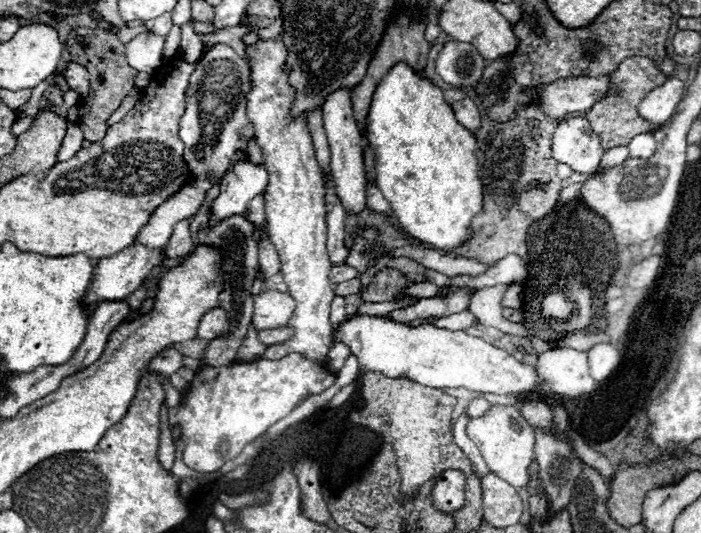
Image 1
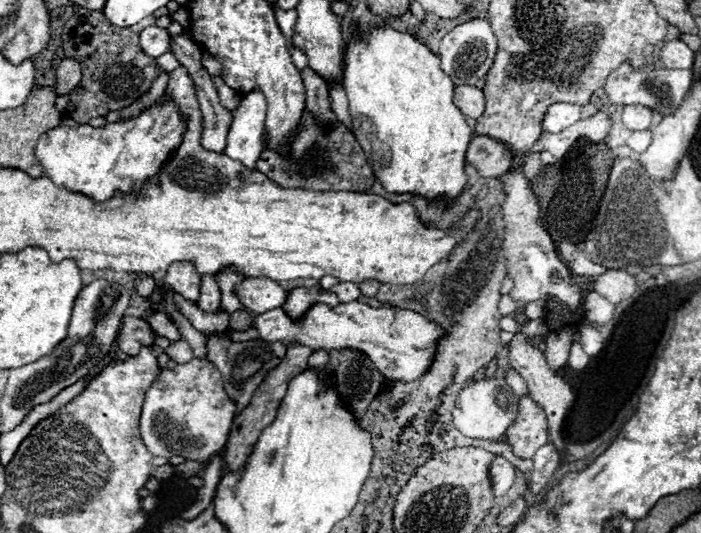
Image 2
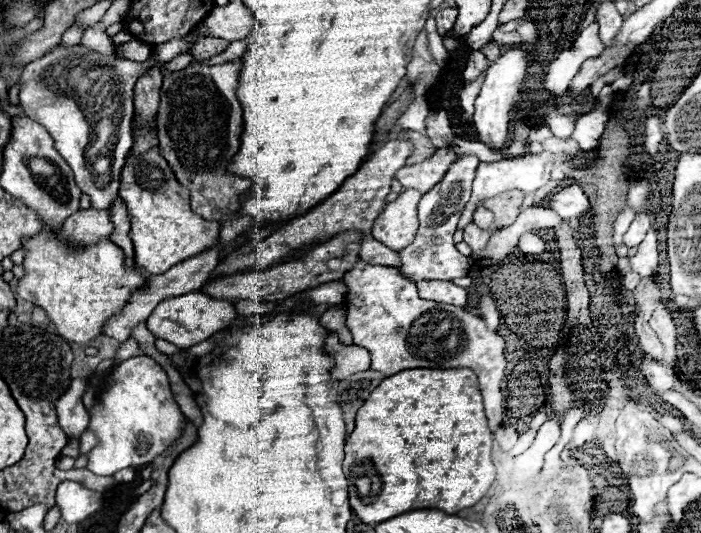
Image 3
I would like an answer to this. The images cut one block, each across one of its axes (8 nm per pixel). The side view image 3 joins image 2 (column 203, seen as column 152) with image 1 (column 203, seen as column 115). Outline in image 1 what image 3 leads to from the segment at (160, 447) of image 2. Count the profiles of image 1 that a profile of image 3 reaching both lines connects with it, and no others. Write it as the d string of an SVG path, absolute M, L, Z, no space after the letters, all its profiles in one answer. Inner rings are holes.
M302 354L220 368L202 366L186 392L186 402L168 414L170 424L180 424L184 436L184 464L194 472L220 470L228 460L234 460L246 444L288 416L304 398L328 390L334 382L334 372L318 362L306 360Z

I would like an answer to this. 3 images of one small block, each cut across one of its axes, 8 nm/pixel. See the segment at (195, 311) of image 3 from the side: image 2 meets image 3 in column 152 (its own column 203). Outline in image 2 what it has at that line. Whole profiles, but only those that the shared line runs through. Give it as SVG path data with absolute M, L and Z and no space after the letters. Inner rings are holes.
M174 292L174 302L178 310L190 320L190 324L202 334L210 336L214 332L234 330L246 332L250 326L258 330L258 338L266 342L282 342L282 344L302 344L312 350L340 350L352 348L360 350L374 360L374 366L392 382L412 382L420 378L432 362L436 340L442 338L444 330L432 322L428 322L422 314L400 308L372 308L360 302L344 302L340 306L326 306L316 302L310 310L300 318L292 320L284 308L268 310L266 314L250 314L248 310L236 310L232 314L218 310L216 314L208 314L198 308L196 302L184 300ZM396 316L396 318L394 318Z

